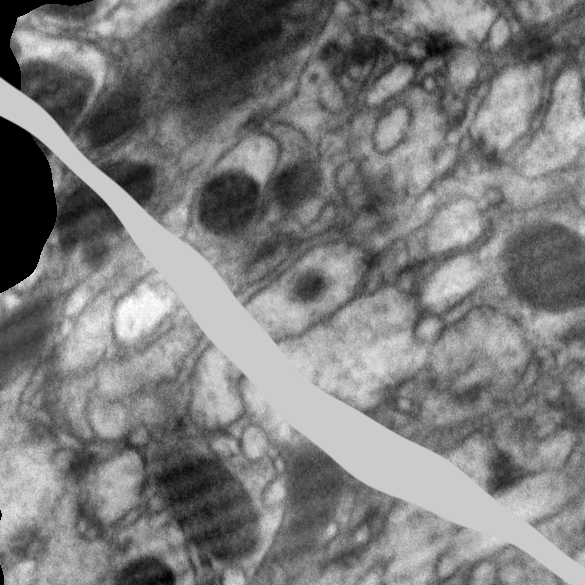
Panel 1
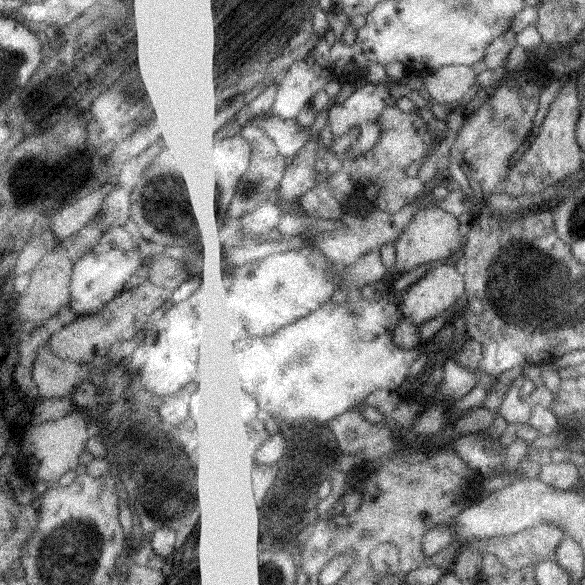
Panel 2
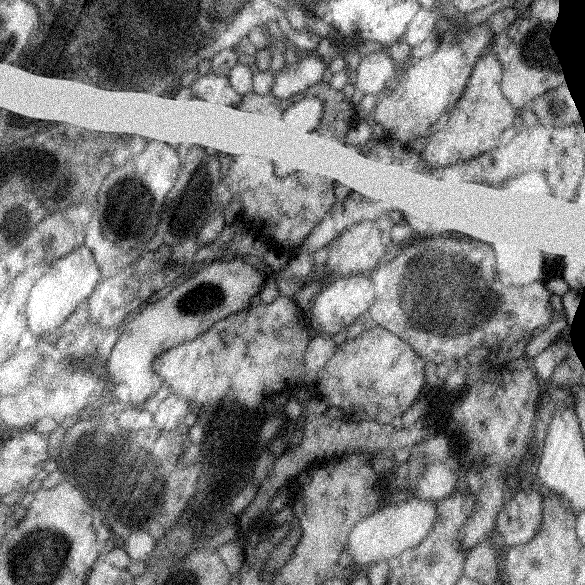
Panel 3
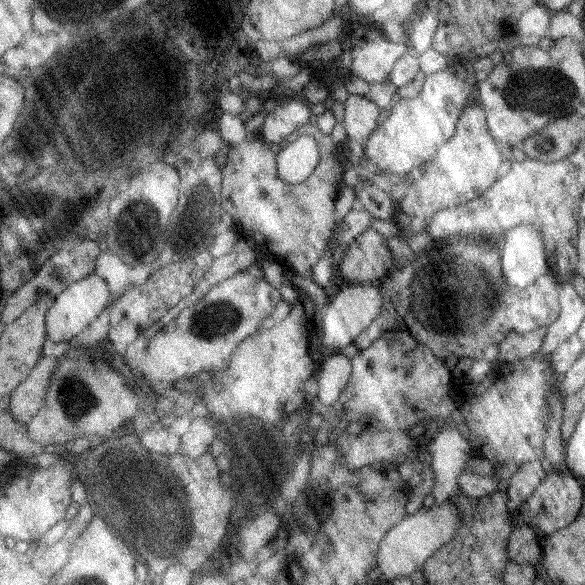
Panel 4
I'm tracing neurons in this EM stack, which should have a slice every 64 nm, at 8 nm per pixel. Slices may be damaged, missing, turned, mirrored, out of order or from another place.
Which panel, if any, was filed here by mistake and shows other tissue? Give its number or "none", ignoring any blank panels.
none

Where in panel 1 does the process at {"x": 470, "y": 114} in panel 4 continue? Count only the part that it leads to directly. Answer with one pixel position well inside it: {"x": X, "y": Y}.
{"x": 566, "y": 133}

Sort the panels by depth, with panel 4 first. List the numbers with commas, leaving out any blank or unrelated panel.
4, 3, 1, 2

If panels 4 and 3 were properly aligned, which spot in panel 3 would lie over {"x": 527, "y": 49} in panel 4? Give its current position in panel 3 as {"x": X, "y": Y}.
{"x": 549, "y": 6}

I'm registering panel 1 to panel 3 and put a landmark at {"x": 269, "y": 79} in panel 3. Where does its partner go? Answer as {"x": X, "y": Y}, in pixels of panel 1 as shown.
{"x": 359, "y": 87}

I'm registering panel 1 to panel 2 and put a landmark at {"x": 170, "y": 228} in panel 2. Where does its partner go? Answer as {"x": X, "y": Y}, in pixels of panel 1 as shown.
{"x": 229, "y": 230}

